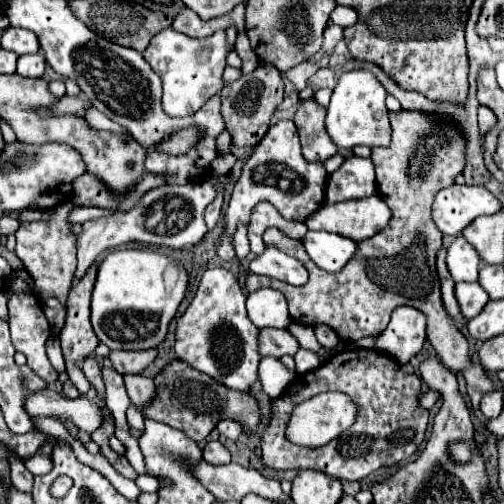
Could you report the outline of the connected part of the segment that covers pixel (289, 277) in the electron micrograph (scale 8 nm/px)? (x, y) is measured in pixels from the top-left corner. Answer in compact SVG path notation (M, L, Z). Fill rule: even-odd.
M266 247L262 255L258 255L249 264L249 271L258 275L268 275L290 285L304 285L308 281L306 267L294 257L282 255L282 251L274 251L274 247Z

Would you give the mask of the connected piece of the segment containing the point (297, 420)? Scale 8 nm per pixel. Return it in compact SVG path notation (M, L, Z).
M340 391L318 393L314 397L306 399L304 403L300 403L298 407L294 407L290 421L286 425L286 439L294 445L300 445L300 447L326 445L334 437L338 437L342 431L352 427L356 421L356 415L358 415L358 405L354 403L354 399L350 395L340 393Z

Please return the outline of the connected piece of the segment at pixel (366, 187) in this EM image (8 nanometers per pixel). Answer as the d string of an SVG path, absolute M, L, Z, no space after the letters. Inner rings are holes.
M352 155L328 179L326 203L340 203L372 195L376 195L376 177L372 159Z

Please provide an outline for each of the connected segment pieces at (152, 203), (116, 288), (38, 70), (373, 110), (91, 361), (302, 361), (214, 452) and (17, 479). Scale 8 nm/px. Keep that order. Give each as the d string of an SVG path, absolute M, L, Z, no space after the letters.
M206 181L186 183L186 185L162 185L150 189L142 195L138 205L128 213L114 213L108 217L100 217L96 221L86 221L82 225L82 233L78 237L78 269L76 279L82 279L86 269L96 261L100 251L112 249L116 245L124 245L130 241L150 243L150 245L166 245L172 249L194 247L202 241L208 227L204 223L204 209L216 195L214 187Z
M152 249L110 251L98 267L92 293L92 327L110 349L144 351L160 347L188 289L188 273L180 261Z
M40 53L18 57L16 73L22 75L22 77L32 77L32 79L40 77L44 73L44 57Z
M352 69L342 73L338 85L334 87L326 115L326 129L332 141L342 149L352 149L354 145L388 147L392 131L384 99L386 99L386 89L370 69Z
M92 355L84 359L84 363L82 363L82 371L84 371L86 379L96 387L98 397L102 397L102 399L104 399L104 383L102 383L102 377L98 375L98 373L100 373L100 365L96 363L96 359L94 359Z
M304 347L298 349L294 359L296 359L296 373L306 373L306 371L318 369L322 365L322 357L310 349L304 349Z
M208 441L204 445L204 449L202 449L202 457L208 463L214 463L214 465L230 463L230 453L228 453L228 449L220 441Z
M10 453L10 467L12 467L12 483L18 491L22 493L30 493L32 491L32 483L34 483L34 475L24 467L24 463L14 455Z

